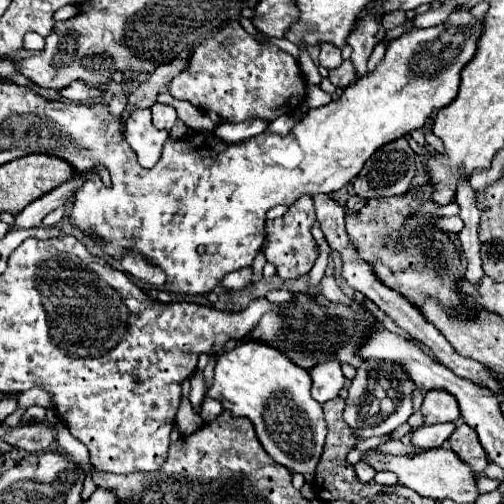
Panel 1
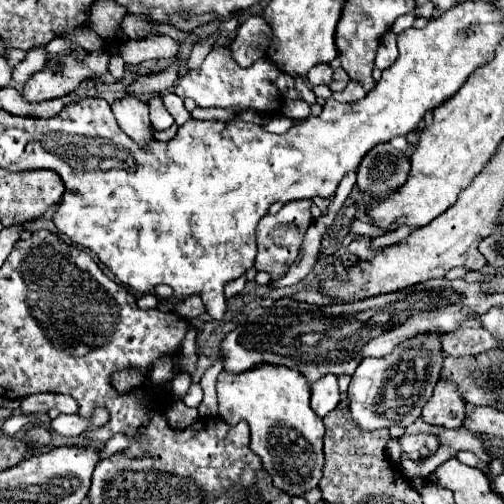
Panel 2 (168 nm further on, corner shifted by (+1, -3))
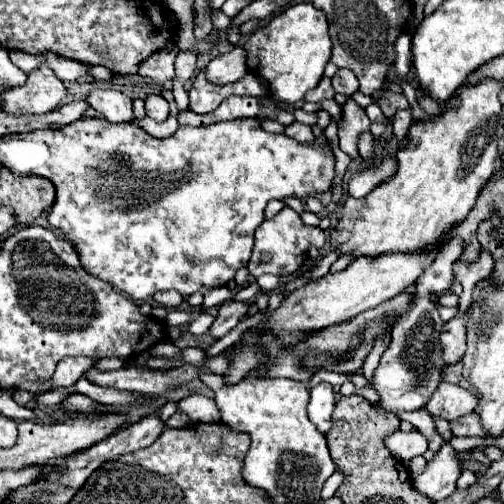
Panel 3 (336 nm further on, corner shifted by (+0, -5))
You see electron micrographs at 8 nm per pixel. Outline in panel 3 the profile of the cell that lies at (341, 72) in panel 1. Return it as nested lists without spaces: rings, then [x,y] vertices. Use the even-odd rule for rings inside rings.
[[[338,68],[338,72],[332,76],[332,86],[336,92],[342,92],[346,96],[352,96],[358,92],[358,78],[348,68]]]

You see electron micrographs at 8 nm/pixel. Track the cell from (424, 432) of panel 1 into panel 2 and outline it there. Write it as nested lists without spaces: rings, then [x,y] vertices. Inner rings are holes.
[[[413,434],[413,436],[401,436],[399,438],[401,448],[405,454],[411,452],[423,452],[425,456],[433,456],[439,450],[439,440],[433,434]]]

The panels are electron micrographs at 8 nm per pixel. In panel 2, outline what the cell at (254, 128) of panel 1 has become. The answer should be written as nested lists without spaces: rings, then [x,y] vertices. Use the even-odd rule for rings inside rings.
[[[273,116],[267,124],[263,124],[263,130],[267,130],[267,132],[277,132],[277,134],[283,134],[283,132],[287,132],[289,128],[293,126],[293,120],[289,120],[287,116]]]

